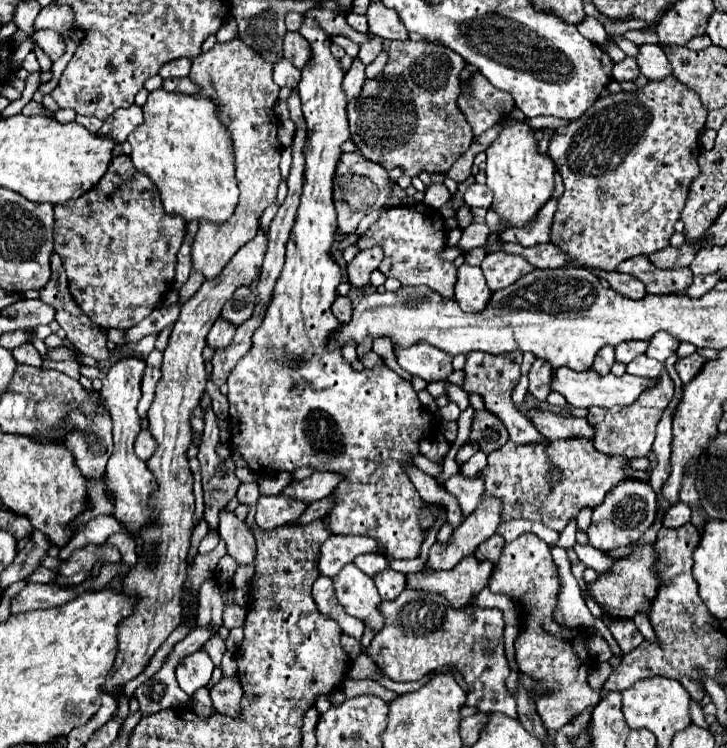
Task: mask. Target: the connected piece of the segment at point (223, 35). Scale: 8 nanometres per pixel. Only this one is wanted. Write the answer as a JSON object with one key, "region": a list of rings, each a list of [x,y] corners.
{"region":[[[229,13],[228,17],[222,23],[222,27],[216,33],[216,41],[218,43],[228,42],[238,37],[238,28],[234,16]]]}

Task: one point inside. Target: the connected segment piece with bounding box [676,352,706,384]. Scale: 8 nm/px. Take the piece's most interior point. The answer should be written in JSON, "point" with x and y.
{"point":[688,368]}

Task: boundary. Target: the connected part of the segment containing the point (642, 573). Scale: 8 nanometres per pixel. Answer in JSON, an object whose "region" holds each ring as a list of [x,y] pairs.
{"region":[[[638,544],[628,556],[616,562],[612,574],[600,574],[596,582],[588,584],[588,594],[602,610],[608,610],[608,614],[616,614],[616,618],[628,620],[632,620],[636,614],[650,614],[650,602],[660,588],[660,582],[656,582],[656,574],[652,574],[652,562],[656,562],[656,550],[652,550],[652,546],[654,544]]]}

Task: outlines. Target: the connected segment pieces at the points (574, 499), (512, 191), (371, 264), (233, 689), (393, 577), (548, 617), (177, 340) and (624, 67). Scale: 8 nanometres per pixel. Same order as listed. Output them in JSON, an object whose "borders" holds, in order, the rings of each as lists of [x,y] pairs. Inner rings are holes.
{"borders":[[[[566,438],[566,440],[560,440],[560,442],[548,442],[548,444],[536,444],[536,446],[516,446],[516,444],[512,444],[512,442],[506,442],[500,450],[488,454],[488,466],[484,466],[482,472],[478,472],[478,478],[484,480],[484,492],[482,492],[480,502],[482,502],[484,498],[488,498],[488,496],[490,496],[490,498],[504,498],[504,522],[508,522],[508,520],[512,520],[512,518],[536,520],[536,522],[542,522],[542,524],[546,524],[548,528],[552,528],[552,530],[556,530],[556,532],[562,532],[562,530],[566,528],[566,524],[568,524],[572,518],[576,518],[576,514],[578,514],[582,508],[596,508],[600,502],[604,502],[606,494],[608,494],[618,482],[628,480],[628,478],[640,480],[640,482],[650,482],[650,474],[648,474],[648,472],[634,470],[634,468],[630,466],[630,460],[628,460],[626,456],[608,456],[608,454],[602,454],[602,452],[594,450],[594,446],[592,446],[592,442],[590,442],[588,438]],[[552,472],[560,472],[560,480],[554,482],[554,484],[550,482],[550,474],[552,474]]],[[[504,114],[498,124],[504,124],[504,128],[486,150],[486,184],[494,192],[492,208],[496,208],[498,216],[516,228],[522,228],[552,198],[556,168],[548,154],[538,152],[538,138],[526,120],[512,120],[510,114]]],[[[380,246],[358,252],[356,258],[348,264],[348,272],[346,272],[350,286],[358,288],[358,290],[368,286],[372,270],[376,270],[380,262],[382,262],[382,248]]],[[[224,676],[220,682],[216,682],[210,688],[210,698],[216,708],[216,712],[226,714],[236,718],[240,710],[240,698],[242,698],[242,688],[236,676]]],[[[386,568],[380,574],[376,574],[374,582],[382,600],[396,600],[398,594],[406,588],[406,576],[400,572],[394,572],[392,568]]],[[[522,534],[516,540],[506,542],[502,556],[492,572],[490,590],[494,594],[506,594],[512,600],[520,602],[524,628],[514,644],[516,662],[524,674],[534,676],[540,684],[540,690],[536,690],[536,710],[544,726],[550,732],[556,732],[560,730],[560,726],[576,718],[584,708],[596,706],[600,694],[594,692],[586,682],[592,668],[592,664],[588,664],[586,632],[580,628],[564,628],[552,618],[560,582],[548,544],[534,534]]],[[[258,232],[254,240],[238,250],[238,254],[224,266],[220,278],[206,280],[200,290],[184,302],[178,322],[172,328],[168,348],[164,350],[162,378],[156,386],[156,398],[148,410],[150,432],[158,442],[158,450],[148,460],[150,472],[156,476],[158,490],[150,500],[152,508],[158,512],[160,522],[146,528],[142,534],[144,542],[154,546],[156,542],[156,560],[148,564],[146,560],[138,560],[136,568],[124,578],[124,592],[130,596],[138,596],[138,606],[134,614],[120,624],[118,634],[118,656],[108,672],[108,678],[102,690],[110,696],[116,696],[120,688],[144,672],[154,652],[162,646],[162,642],[170,636],[174,628],[182,622],[182,600],[184,600],[184,580],[186,580],[186,558],[190,550],[190,536],[194,530],[194,494],[192,494],[192,472],[188,466],[186,450],[192,444],[192,428],[190,414],[192,408],[200,404],[200,398],[206,390],[206,370],[202,350],[206,346],[206,334],[212,324],[220,316],[222,306],[232,298],[234,290],[240,286],[248,286],[256,280],[264,254],[268,248],[268,238],[264,232]]],[[[626,56],[622,62],[614,62],[614,68],[612,68],[612,78],[618,80],[618,82],[624,82],[624,80],[634,80],[638,76],[638,68],[630,68],[630,58]]]]}

